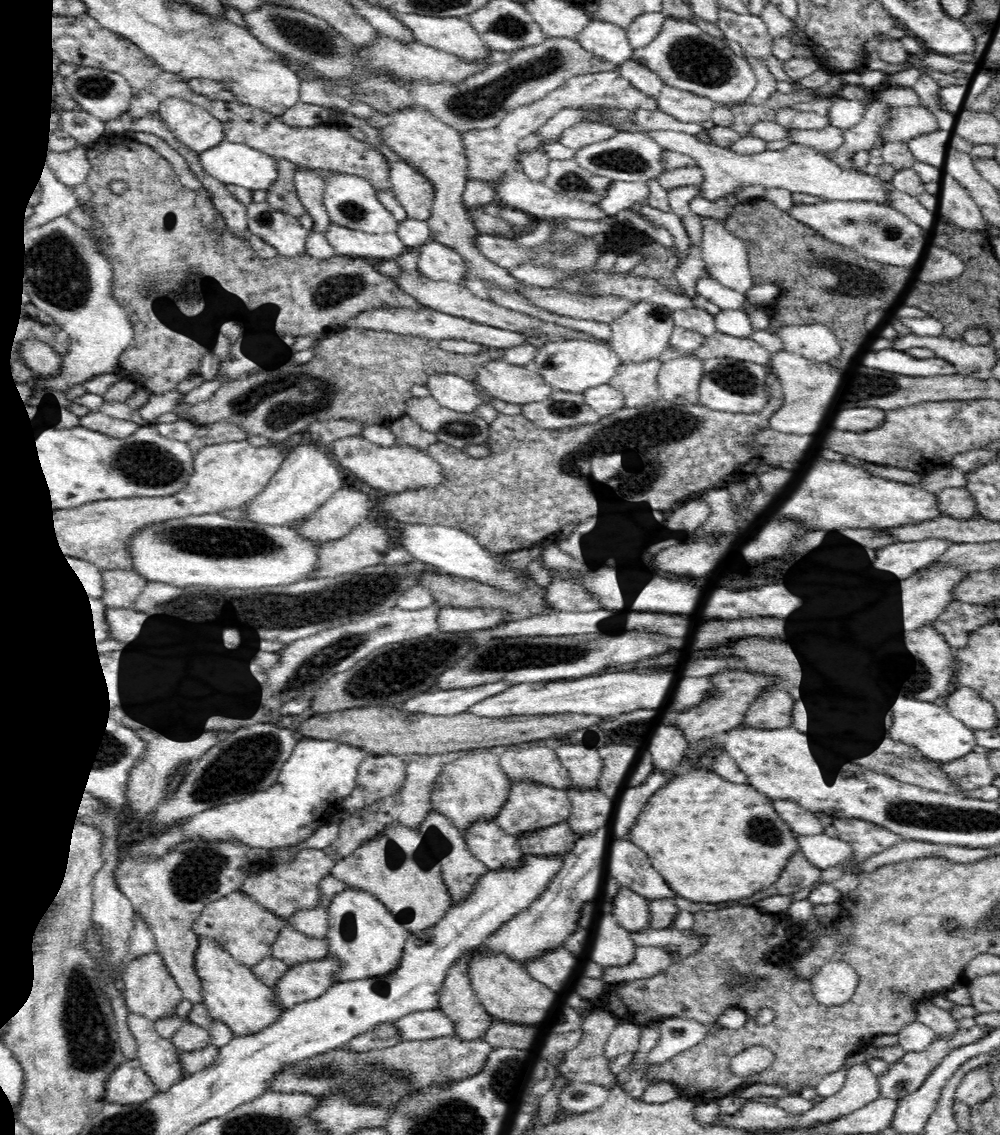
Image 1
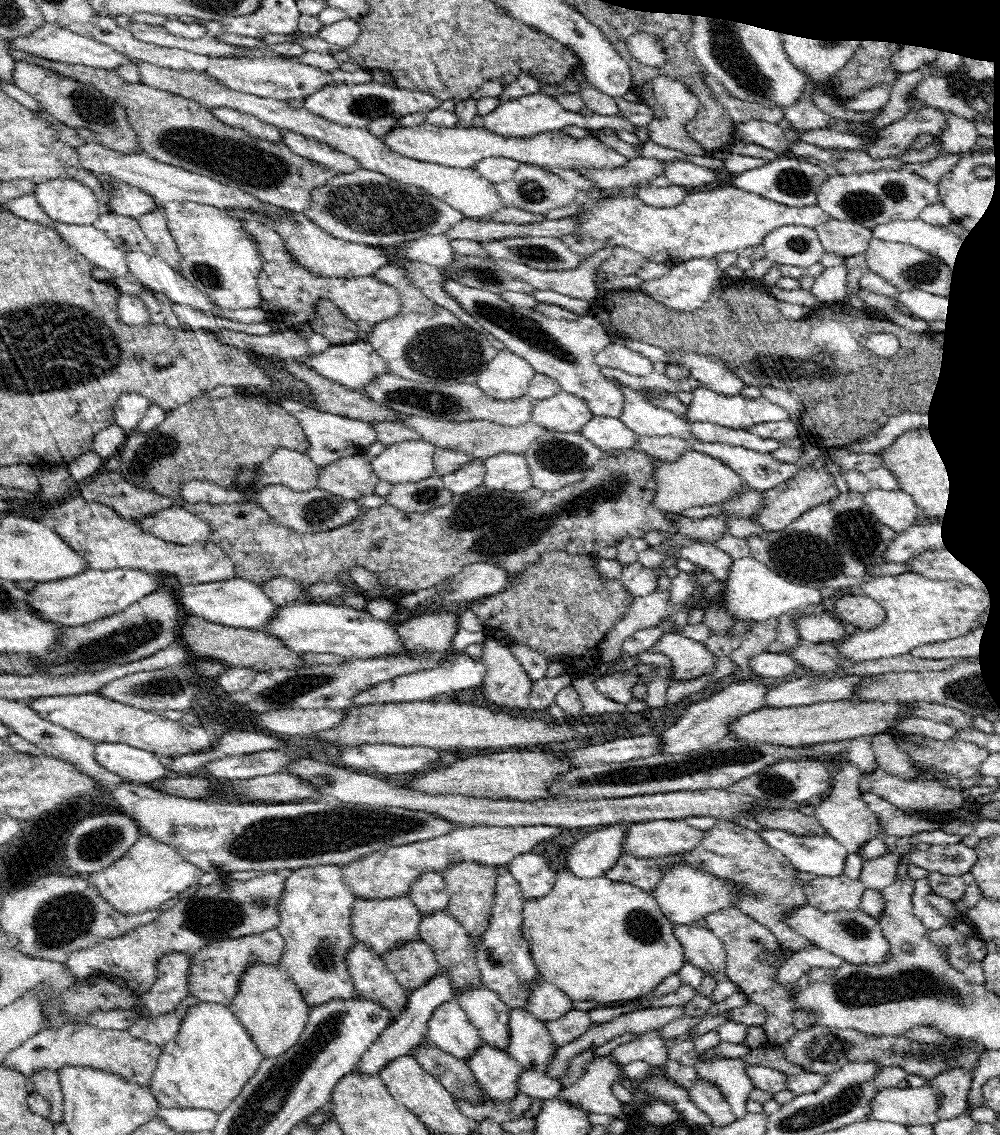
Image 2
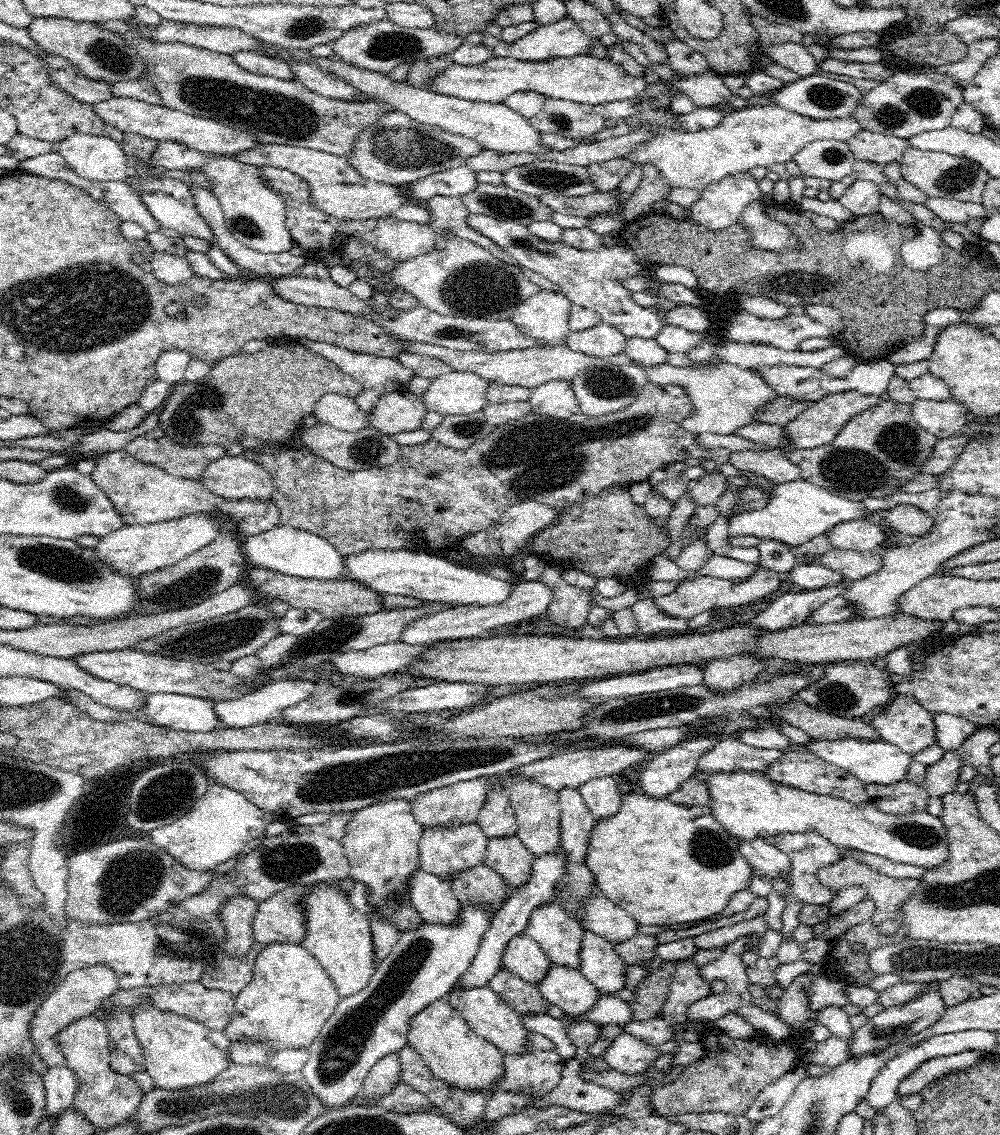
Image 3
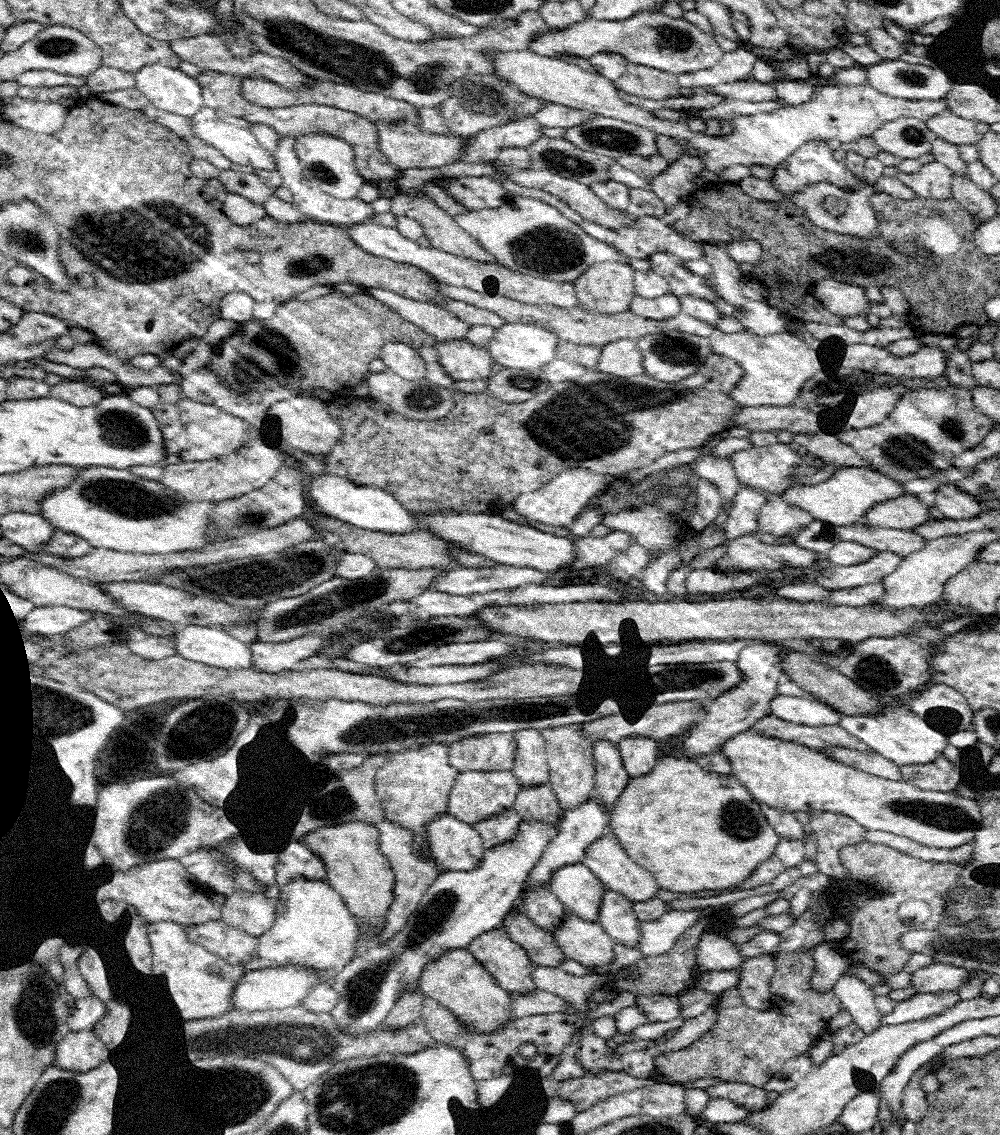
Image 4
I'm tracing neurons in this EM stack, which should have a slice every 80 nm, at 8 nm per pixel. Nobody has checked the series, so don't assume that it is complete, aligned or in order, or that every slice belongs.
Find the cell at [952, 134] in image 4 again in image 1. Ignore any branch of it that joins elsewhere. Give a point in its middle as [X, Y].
[979, 128]

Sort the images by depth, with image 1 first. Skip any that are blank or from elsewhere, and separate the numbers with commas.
1, 4, 3, 2

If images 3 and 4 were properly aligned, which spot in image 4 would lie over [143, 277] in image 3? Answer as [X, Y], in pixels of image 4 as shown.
[214, 214]

